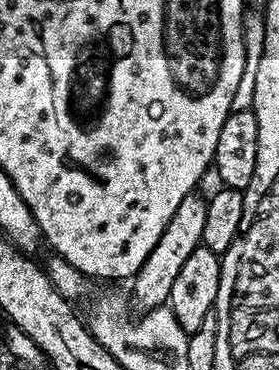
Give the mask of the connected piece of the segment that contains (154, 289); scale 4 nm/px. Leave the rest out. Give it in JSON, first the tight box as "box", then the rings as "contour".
{"box":[133,192,207,311],"contour":[[[192,192],[181,200],[177,212],[169,219],[169,224],[165,224],[165,232],[161,232],[161,240],[149,252],[145,264],[135,273],[133,285],[135,285],[134,305],[143,306],[144,311],[157,309],[170,299],[173,292],[173,280],[177,280],[177,272],[185,265],[185,260],[193,256],[193,252],[202,243],[205,232],[205,212],[207,211],[207,198],[202,193]]]}

